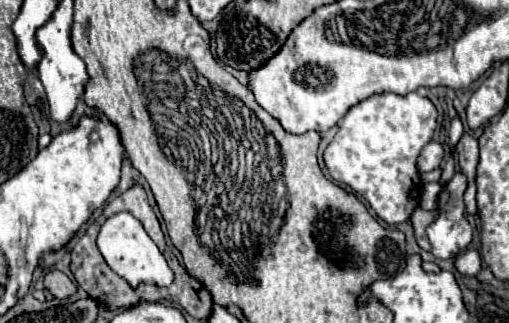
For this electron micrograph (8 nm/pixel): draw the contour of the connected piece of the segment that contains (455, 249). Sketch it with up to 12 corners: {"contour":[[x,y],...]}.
{"contour":[[456,172],[426,228],[431,253],[453,258],[472,242],[464,216],[466,176]]}

